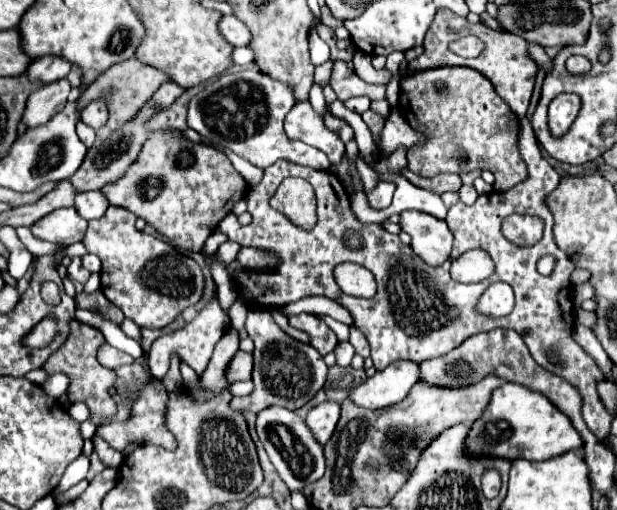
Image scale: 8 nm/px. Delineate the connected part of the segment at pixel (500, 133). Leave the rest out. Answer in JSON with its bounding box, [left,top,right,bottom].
[398,66,528,192]

